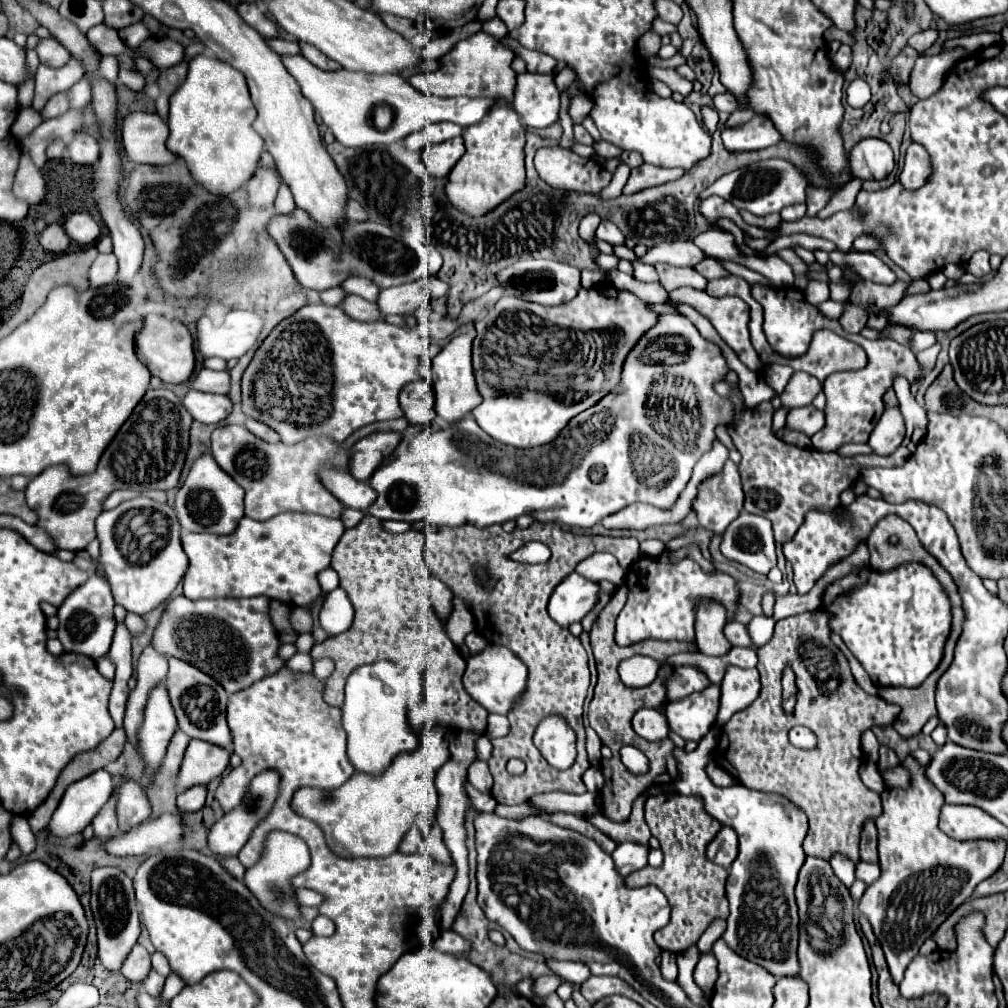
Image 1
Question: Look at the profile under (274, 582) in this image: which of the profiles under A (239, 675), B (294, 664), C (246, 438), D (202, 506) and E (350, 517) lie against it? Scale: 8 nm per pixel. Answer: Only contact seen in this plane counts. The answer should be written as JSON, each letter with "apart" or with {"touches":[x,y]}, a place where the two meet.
{"A":{"touches":[225,597]},"B":"apart","C":{"touches":[291,510]},"D":{"touches":[214,533]},"E":{"touches":[342,523]}}

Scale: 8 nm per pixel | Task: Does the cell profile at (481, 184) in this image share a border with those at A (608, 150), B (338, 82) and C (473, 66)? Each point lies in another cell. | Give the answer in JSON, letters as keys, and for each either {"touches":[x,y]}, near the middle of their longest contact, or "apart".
{"A":"apart","B":{"touches":[483,117]},"C":{"touches":[504,99]}}

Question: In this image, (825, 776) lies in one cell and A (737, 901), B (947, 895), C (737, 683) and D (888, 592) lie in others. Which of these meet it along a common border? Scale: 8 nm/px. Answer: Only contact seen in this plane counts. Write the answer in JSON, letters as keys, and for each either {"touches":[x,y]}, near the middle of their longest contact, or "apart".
{"A":{"touches":[789,802]},"B":{"touches":[881,806]},"C":{"touches":[751,703]},"D":{"touches":[827,620]}}

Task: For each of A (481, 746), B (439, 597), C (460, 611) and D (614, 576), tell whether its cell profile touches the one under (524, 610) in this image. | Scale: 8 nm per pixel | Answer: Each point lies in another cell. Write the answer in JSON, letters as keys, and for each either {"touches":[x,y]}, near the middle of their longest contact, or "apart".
{"A":{"touches":[492,750]},"B":{"touches":[448,587]},"C":{"touches":[468,610]},"D":{"touches":[603,552]}}

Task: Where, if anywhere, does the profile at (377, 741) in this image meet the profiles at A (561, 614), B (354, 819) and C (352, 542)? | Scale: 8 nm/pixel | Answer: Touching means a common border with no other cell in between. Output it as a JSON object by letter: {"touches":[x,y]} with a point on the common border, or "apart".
{"A":"apart","B":{"touches":[392,761]},"C":{"touches":[373,663]}}

